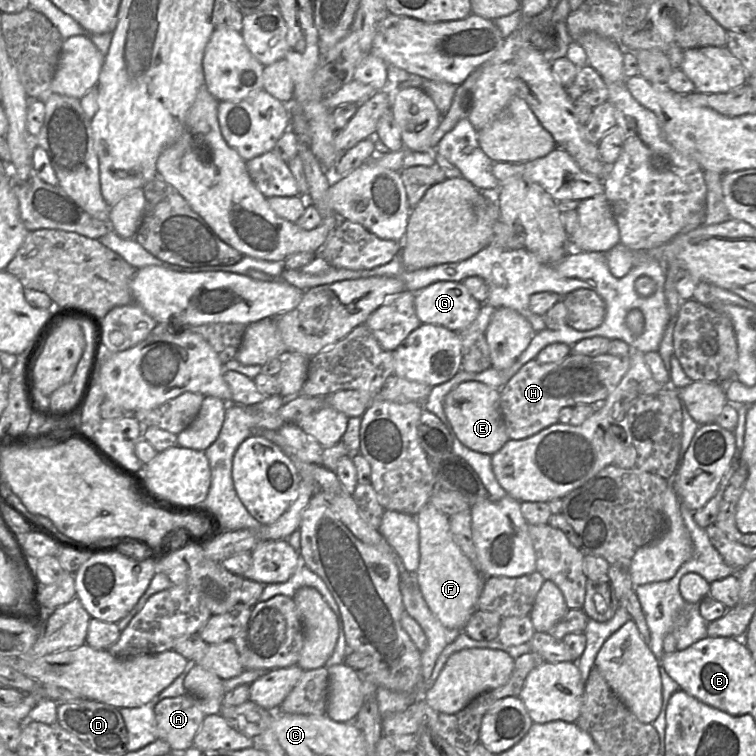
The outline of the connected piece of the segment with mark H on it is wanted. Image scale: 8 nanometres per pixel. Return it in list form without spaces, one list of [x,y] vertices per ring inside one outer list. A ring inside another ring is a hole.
[[[571,352],[559,362],[541,364],[536,359],[529,361],[500,389],[500,410],[509,439],[525,439],[558,423],[559,412],[564,407],[600,405],[618,386],[629,368],[629,354],[615,356],[607,353],[591,357]]]

